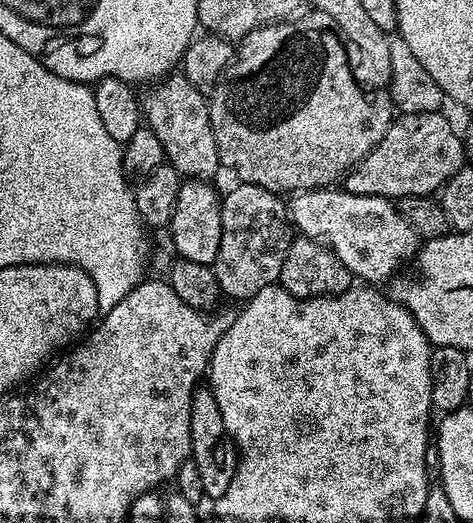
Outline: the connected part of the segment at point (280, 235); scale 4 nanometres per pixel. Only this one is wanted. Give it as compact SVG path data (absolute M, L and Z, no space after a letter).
M237 183L227 193L223 193L220 202L220 217L222 218L222 242L218 242L218 254L214 271L218 278L218 286L225 297L237 302L254 298L258 290L277 283L282 270L282 262L286 262L286 254L290 250L294 239L294 229L290 219L290 208L284 204L279 195L262 186Z

